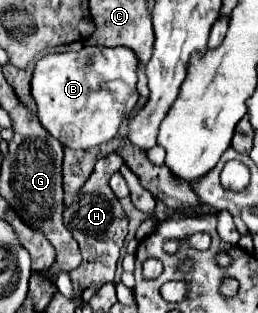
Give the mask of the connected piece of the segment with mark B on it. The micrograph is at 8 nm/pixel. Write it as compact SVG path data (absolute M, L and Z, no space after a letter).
M84 46L78 52L60 52L60 54L48 54L40 58L34 66L32 76L32 98L38 106L38 120L40 124L60 140L66 148L92 148L96 144L108 142L118 134L120 124L124 118L136 108L138 102L138 56L130 52L128 48L116 46L116 48L98 48L98 46Z

